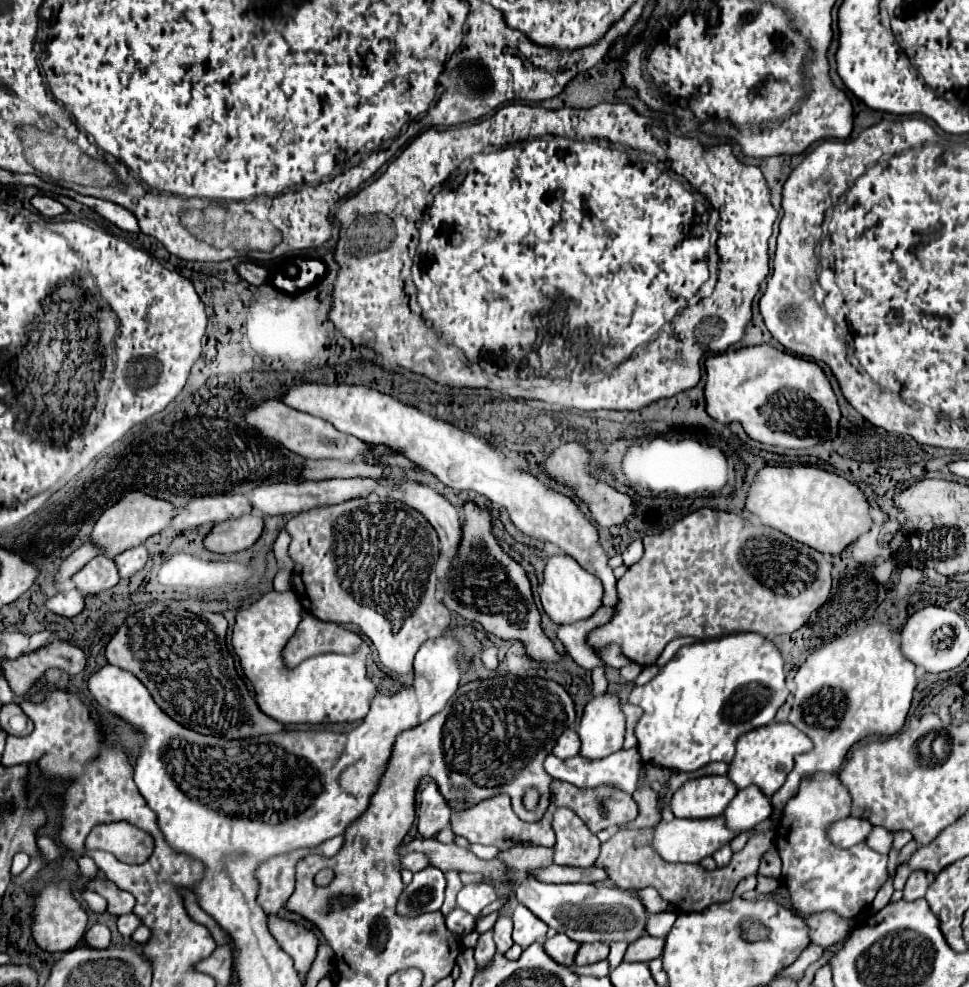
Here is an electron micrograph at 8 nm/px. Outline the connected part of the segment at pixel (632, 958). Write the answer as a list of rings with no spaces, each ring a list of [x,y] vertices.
[[[642,936],[642,940],[636,940],[626,948],[624,962],[650,962],[662,954],[664,938],[654,936]]]

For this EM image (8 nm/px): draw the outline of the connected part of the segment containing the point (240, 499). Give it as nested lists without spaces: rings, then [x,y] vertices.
[[[244,494],[232,496],[204,496],[192,500],[186,508],[182,508],[174,518],[174,528],[190,528],[206,522],[226,522],[254,512]]]

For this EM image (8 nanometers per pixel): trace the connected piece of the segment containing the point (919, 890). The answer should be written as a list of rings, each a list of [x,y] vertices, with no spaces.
[[[912,872],[910,874],[910,878],[906,880],[906,886],[904,886],[904,896],[902,896],[902,900],[906,900],[906,902],[914,902],[914,900],[918,900],[918,898],[922,898],[924,894],[926,894],[926,888],[928,888],[928,884],[930,884],[930,874],[926,874],[926,872]]]

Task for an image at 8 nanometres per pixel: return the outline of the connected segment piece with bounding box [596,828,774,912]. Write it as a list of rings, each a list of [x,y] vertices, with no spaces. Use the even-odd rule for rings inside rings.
[[[640,828],[640,830],[618,830],[608,842],[602,844],[602,852],[596,860],[598,868],[604,868],[608,872],[608,878],[618,888],[646,888],[652,886],[660,892],[660,896],[680,908],[682,912],[700,912],[716,902],[728,902],[732,900],[734,888],[738,882],[750,874],[758,872],[758,864],[762,854],[774,846],[774,834],[772,832],[760,832],[752,834],[748,838],[748,844],[744,850],[732,856],[732,862],[724,868],[706,870],[700,864],[672,864],[658,856],[658,852],[652,846],[654,828]]]

